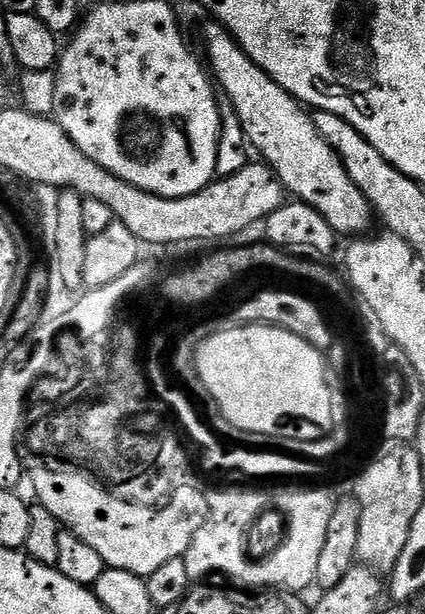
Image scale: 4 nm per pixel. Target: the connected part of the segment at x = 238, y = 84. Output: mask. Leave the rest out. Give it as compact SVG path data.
M210 20L208 24L209 26L205 29L205 51L209 55L209 61L207 57L208 66L211 68L216 84L220 86L223 93L223 88L225 88L224 96L233 104L235 114L239 117L239 123L242 124L245 132L246 142L251 146L252 152L256 156L258 153L261 156L258 158L273 170L274 175L281 180L282 190L286 194L294 193L297 196L294 198L300 204L310 205L312 209L319 211L319 215L323 215L323 219L327 219L329 226L338 235L364 234L368 230L365 228L375 221L373 209L369 205L369 200L363 195L363 191L359 191L359 187L355 187L355 183L351 183L351 179L347 175L339 155L331 147L331 143L327 143L327 139L323 139L319 135L313 122L313 113L302 102L292 97L287 90L279 87L279 83L275 83L275 79L271 79L271 75L267 75L261 70L241 50L241 44L237 42L236 37L225 32L225 28L219 22Z

